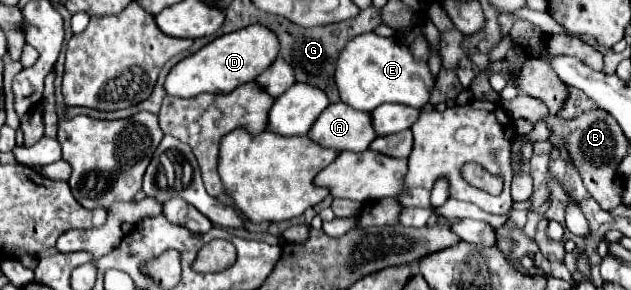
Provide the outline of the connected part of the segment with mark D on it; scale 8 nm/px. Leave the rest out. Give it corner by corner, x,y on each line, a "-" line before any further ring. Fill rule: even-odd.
252,24
246,26
242,32
230,32
226,36
220,36
202,46
196,54
180,60
166,76
164,90
168,96
178,98
194,98
202,92
226,94
238,88
240,84
252,82
276,60
276,56
278,56
278,38
274,38
274,34
268,32
264,26

